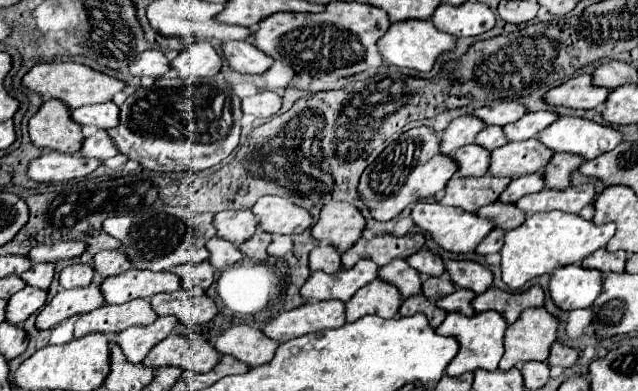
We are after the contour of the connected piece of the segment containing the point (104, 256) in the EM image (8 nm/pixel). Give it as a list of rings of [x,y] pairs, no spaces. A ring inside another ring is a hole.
[[[114,249],[114,251],[100,251],[92,259],[92,267],[100,277],[112,277],[112,275],[120,275],[128,271],[132,263],[128,261],[122,249]]]

